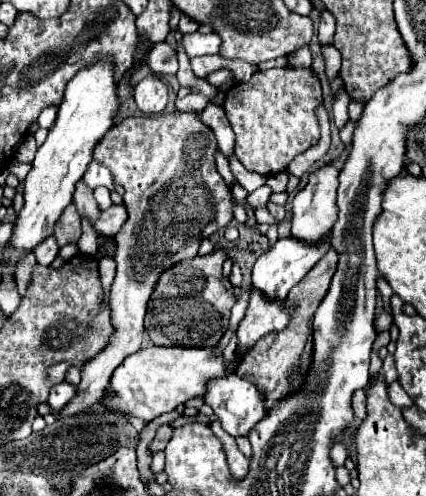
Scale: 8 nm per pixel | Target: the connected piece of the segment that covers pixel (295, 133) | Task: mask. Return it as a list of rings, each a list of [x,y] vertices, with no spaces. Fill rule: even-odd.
[[[273,68],[253,74],[245,84],[233,84],[225,96],[227,120],[237,136],[235,156],[257,174],[283,172],[289,162],[319,142],[317,106],[323,104],[321,82],[313,68]]]

